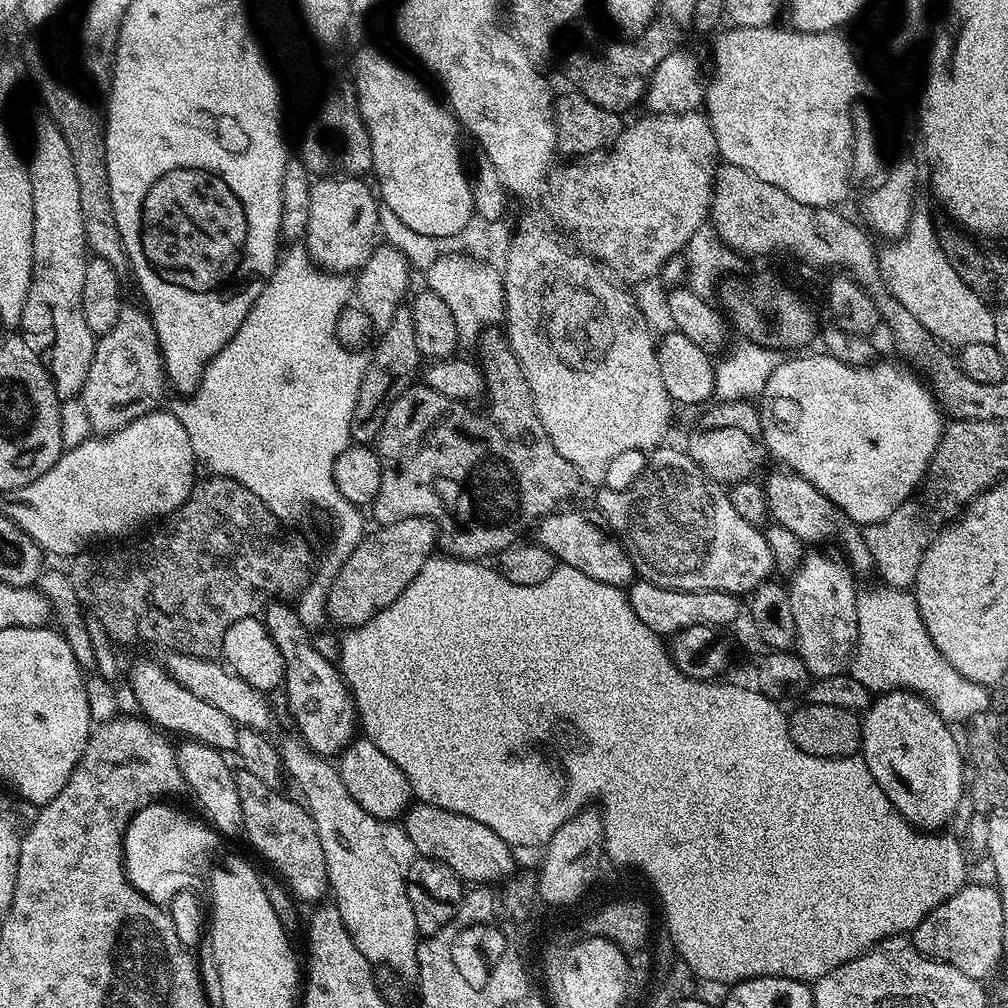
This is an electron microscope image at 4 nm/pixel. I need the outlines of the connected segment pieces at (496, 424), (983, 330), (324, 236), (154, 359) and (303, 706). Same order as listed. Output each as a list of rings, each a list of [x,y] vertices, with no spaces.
[[[496,330],[487,331],[479,340],[478,351],[484,359],[482,363],[482,371],[484,381],[487,384],[486,399],[488,398],[488,409],[485,412],[471,412],[467,403],[459,400],[451,400],[444,397],[442,393],[436,392],[427,386],[419,386],[420,388],[408,388],[392,405],[388,408],[388,413],[384,416],[384,425],[380,428],[380,448],[378,447],[378,455],[380,458],[380,469],[382,470],[382,482],[376,497],[372,499],[370,511],[376,515],[376,524],[383,526],[385,524],[393,524],[402,518],[430,518],[436,524],[439,535],[448,543],[448,548],[453,557],[456,558],[484,558],[487,552],[493,554],[499,553],[501,550],[517,543],[519,534],[523,528],[539,525],[540,521],[551,516],[557,511],[582,485],[582,477],[570,462],[566,462],[566,458],[562,458],[562,454],[558,452],[554,446],[554,442],[548,436],[542,424],[542,418],[538,416],[538,410],[534,406],[534,398],[530,386],[524,377],[522,366],[518,362],[518,358],[512,352],[512,346],[508,343],[503,335],[500,336]]]
[[[920,210],[913,211],[908,224],[908,230],[902,238],[895,242],[888,242],[878,252],[880,261],[881,277],[884,279],[888,293],[902,305],[910,310],[919,322],[932,334],[941,344],[953,346],[952,344],[996,344],[996,320],[988,309],[989,301],[970,290],[969,286],[955,272],[953,261],[940,249],[936,241],[936,232],[932,229],[932,220],[926,213]]]
[[[352,174],[341,175],[337,180],[317,179],[313,183],[306,247],[314,263],[324,271],[356,274],[378,247],[376,235],[380,232],[382,208],[377,193],[360,181],[363,179]]]
[[[128,308],[121,311],[114,326],[96,341],[94,358],[90,362],[90,374],[84,383],[82,401],[89,415],[92,432],[103,438],[112,432],[120,432],[127,424],[157,411],[164,400],[166,377],[164,375],[164,356],[160,353],[160,340],[156,337],[156,328],[147,311]]]
[[[304,646],[287,661],[282,692],[288,695],[288,708],[296,719],[295,731],[311,752],[332,758],[352,743],[358,732],[355,699],[339,667],[333,661],[331,664],[318,649]]]

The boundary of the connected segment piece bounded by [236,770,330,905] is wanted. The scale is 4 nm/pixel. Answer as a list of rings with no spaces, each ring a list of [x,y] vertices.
[[[243,770],[236,772],[238,798],[242,798],[243,835],[248,836],[256,852],[284,879],[284,884],[306,903],[315,905],[329,895],[328,867],[318,830],[314,826],[311,812],[299,799],[283,796],[283,791],[266,786],[254,774]]]

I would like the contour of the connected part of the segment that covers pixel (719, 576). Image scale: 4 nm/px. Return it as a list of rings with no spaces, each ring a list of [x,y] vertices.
[[[661,446],[651,453],[652,456],[648,460],[648,465],[640,472],[640,477],[633,482],[632,486],[624,492],[613,492],[609,486],[599,487],[595,492],[596,504],[611,529],[624,530],[629,525],[632,527],[632,544],[640,551],[642,559],[648,563],[649,570],[654,574],[653,581],[660,585],[660,587],[698,590],[704,591],[706,589],[714,589],[720,592],[731,592],[733,594],[741,594],[740,592],[751,593],[757,586],[763,585],[764,580],[776,568],[776,558],[773,556],[770,546],[766,542],[763,531],[757,525],[751,524],[746,518],[742,518],[742,514],[738,514],[738,510],[734,510],[734,506],[730,502],[728,492],[725,489],[720,489],[721,485],[717,483],[713,477],[709,476],[705,469],[700,468],[693,462],[692,457],[688,455],[687,451],[676,448],[668,448],[669,446]]]

